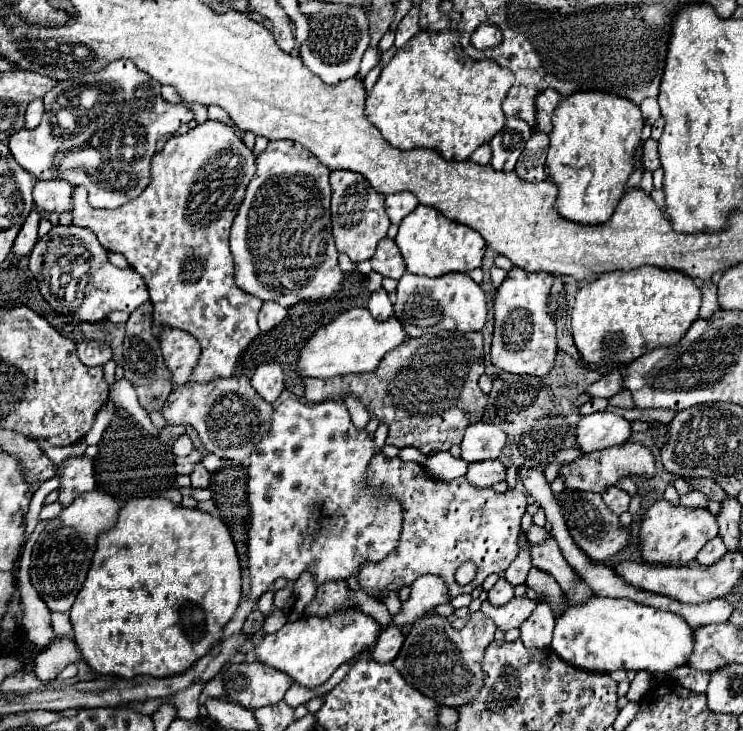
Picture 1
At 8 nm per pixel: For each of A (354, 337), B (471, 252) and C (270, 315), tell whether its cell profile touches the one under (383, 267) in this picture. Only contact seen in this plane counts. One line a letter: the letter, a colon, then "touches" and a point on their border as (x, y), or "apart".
A: apart
B: touches (400, 254)
C: apart

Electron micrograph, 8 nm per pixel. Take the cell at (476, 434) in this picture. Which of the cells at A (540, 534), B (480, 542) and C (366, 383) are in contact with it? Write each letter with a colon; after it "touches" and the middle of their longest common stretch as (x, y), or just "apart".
A: apart
B: apart
C: touches (467, 428)

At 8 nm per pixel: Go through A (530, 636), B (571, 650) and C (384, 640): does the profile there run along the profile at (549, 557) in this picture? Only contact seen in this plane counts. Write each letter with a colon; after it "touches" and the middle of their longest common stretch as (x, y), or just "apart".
A: apart
B: touches (581, 601)
C: apart

